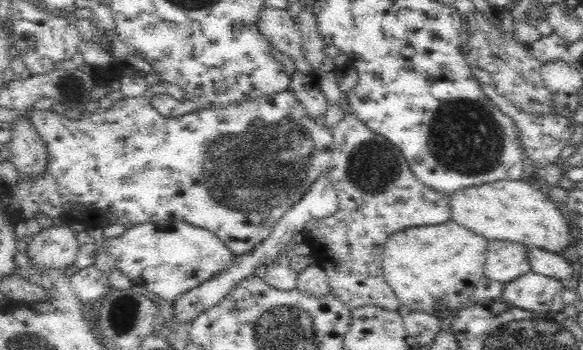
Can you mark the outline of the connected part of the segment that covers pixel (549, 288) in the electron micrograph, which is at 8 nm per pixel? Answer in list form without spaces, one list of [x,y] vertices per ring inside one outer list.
[[[526,273],[514,282],[504,285],[505,291],[502,300],[510,302],[510,304],[520,307],[524,310],[533,312],[555,312],[564,307],[562,292],[565,291],[566,284],[561,283],[558,279],[548,278],[544,275],[534,273]]]

